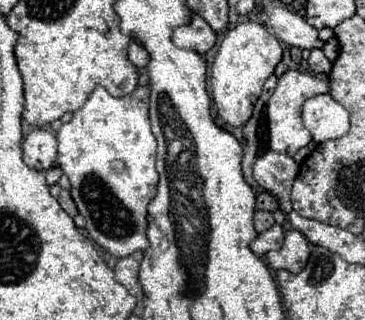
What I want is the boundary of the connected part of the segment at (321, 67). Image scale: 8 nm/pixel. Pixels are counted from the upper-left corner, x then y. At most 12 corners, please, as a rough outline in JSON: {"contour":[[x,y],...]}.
{"contour":[[311,49],[309,69],[331,73],[331,63],[321,49]]}

